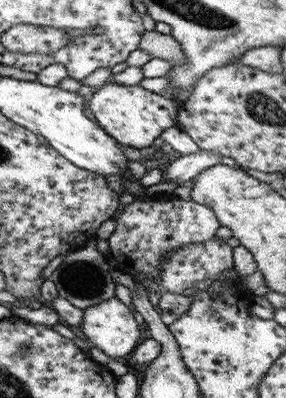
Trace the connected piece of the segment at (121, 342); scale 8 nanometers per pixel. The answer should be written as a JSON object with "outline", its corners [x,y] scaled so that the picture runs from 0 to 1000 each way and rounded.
{"outline":[[[399,744],[283,784],[287,839],[381,899],[441,902],[493,857],[462,784]]]}

